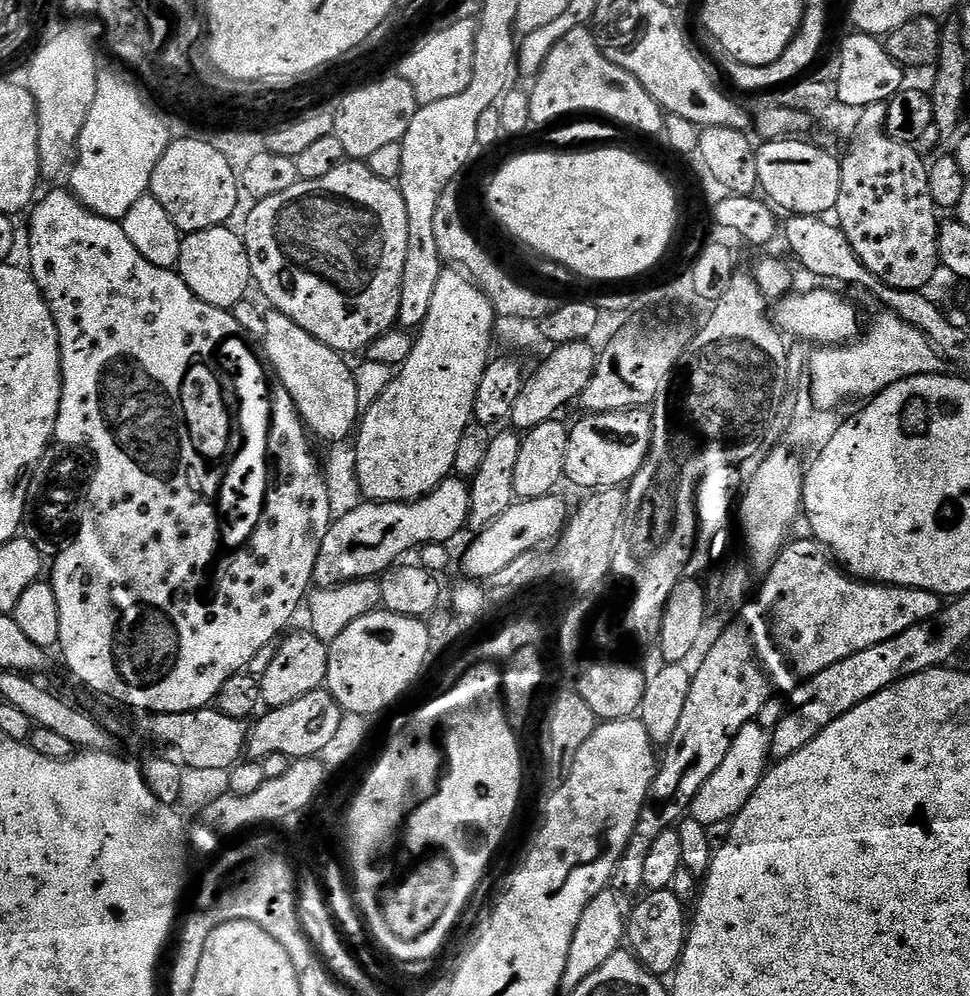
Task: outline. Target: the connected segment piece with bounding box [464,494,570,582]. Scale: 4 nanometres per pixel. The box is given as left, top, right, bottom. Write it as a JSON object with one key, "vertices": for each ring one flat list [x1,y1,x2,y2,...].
{"vertices":[[553,494,550,496,543,496,537,500,520,500,513,502,506,510,506,514,502,514,495,520,492,525,486,530,482,530,475,537,476,541,469,546,464,552,464,572,469,581,485,582,495,579,498,573,514,562,518,557,522,557,527,552,535,551,542,542,549,540,553,541,565,528,565,524,569,520,570,508,567,508,562,501,559,500,559,495]]}

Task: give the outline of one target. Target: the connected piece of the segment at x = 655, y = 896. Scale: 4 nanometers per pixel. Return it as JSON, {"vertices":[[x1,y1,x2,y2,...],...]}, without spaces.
{"vertices":[[671,890,663,892,648,892,645,900,636,904,636,909,627,917,626,944,633,956,647,972,653,972,655,976,664,978,675,973,680,966,680,959,684,953,684,947,688,941,690,916,686,906,674,898]]}

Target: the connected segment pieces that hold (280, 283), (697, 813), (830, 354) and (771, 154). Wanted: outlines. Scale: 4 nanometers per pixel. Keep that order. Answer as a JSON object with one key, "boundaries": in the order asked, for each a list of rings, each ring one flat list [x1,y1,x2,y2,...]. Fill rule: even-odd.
{"boundaries":[[[345,162,339,164,330,174,323,178,313,180,300,180,290,190,283,194,274,194,274,198,257,200,251,205,253,208,248,212,248,221,242,227,246,254,250,258,250,270,255,287,260,287,260,292,269,300,271,307,275,311,286,314,302,330,306,330,318,342,330,346,336,352,349,354,348,352,363,353,368,345,373,344,383,332,391,332,396,319,398,318,398,294,402,286,402,270,406,267,406,202,402,198,399,187,393,181,374,178,370,174,367,163,364,162]],[[752,721,742,726,731,743,725,761,714,770,714,774,703,783,702,790,692,799,689,808,691,819,702,823,707,828,725,822,729,823,744,809,746,802,753,796,768,768,771,751,771,735,757,722]],[[887,310,881,311,881,316,873,322,872,325,867,325,866,331,857,339,855,342,849,343,847,346,820,346,815,349,815,352,812,356,812,361,809,364,808,374,811,379,811,403,816,403,815,407,819,411,830,411,836,410,840,407,839,404,844,404,848,399,856,400,859,396,864,396,863,398,871,398,877,396,882,390,886,390,890,386,894,386,894,382,902,382,906,378,911,376,935,376,937,374,943,373,946,368,946,361,943,356,939,356,936,352,936,347,930,343,927,338,925,338,924,333,914,330,914,326,910,326,910,322,904,322,902,318,898,318]],[[785,138,783,140,765,140,756,148,756,165,758,166,759,191,781,213,794,216,824,216,831,213,838,202,841,189,842,170,840,169,841,157,833,154,827,148,818,148,815,143,800,138]]]}

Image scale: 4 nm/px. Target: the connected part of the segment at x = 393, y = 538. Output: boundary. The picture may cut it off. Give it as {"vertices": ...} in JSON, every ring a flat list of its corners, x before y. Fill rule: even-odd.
{"vertices":[[463,479,443,480,429,496,406,504,360,502,344,517,333,519,318,562,312,575,316,588,334,588,350,580,376,578,393,567,408,551,419,550,425,544,447,545,460,531,465,531,470,514,471,487]]}

